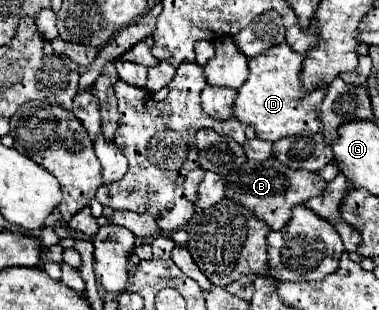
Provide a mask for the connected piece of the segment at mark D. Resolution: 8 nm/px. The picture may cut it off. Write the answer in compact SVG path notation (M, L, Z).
M286 43L274 45L260 55L248 61L248 79L238 89L238 97L232 107L232 115L254 127L256 137L262 141L278 141L282 137L292 137L302 131L320 133L322 121L318 119L318 107L324 99L326 87L316 89L316 93L308 93L308 97L300 99L300 69L302 55L288 49Z

